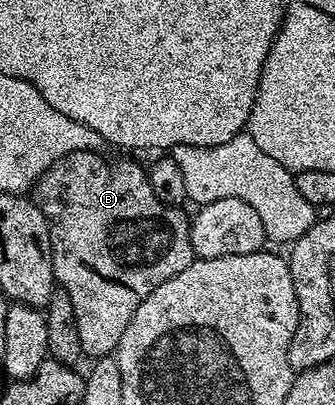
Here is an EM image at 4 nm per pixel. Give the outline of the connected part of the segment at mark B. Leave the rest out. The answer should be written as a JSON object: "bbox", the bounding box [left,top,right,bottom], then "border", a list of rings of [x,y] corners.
{"bbox":[32,151,196,358],"border":[[[101,151],[68,154],[57,160],[34,183],[32,189],[32,199],[38,211],[44,213],[50,222],[50,249],[52,250],[54,279],[57,287],[66,292],[68,298],[72,298],[72,310],[76,310],[76,330],[80,330],[80,346],[83,353],[87,357],[90,356],[90,358],[111,355],[117,349],[120,338],[124,338],[124,330],[128,330],[128,322],[132,322],[140,302],[144,302],[144,298],[148,298],[148,294],[152,294],[152,290],[156,290],[156,286],[160,286],[168,278],[180,274],[180,270],[184,270],[184,266],[188,266],[196,259],[190,241],[190,220],[188,216],[182,213],[183,209],[181,207],[160,202],[160,198],[156,198],[156,194],[152,194],[147,169],[145,167],[141,168],[134,160],[109,160],[108,157],[102,155]]]}

